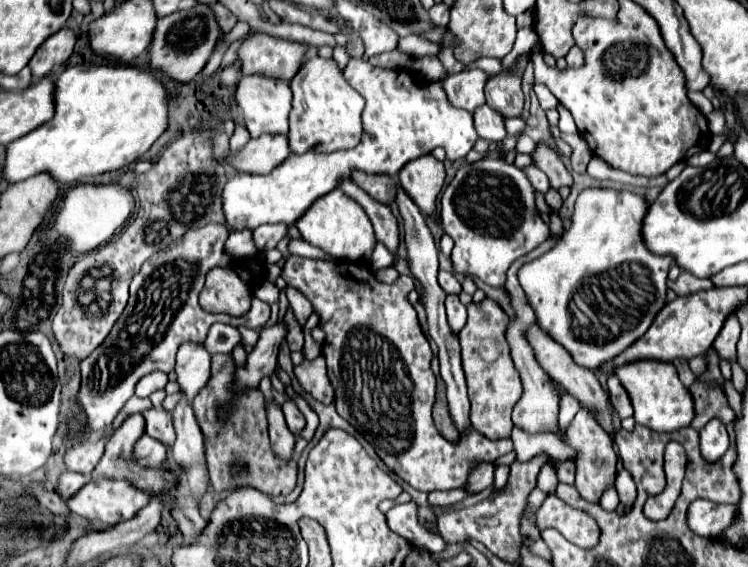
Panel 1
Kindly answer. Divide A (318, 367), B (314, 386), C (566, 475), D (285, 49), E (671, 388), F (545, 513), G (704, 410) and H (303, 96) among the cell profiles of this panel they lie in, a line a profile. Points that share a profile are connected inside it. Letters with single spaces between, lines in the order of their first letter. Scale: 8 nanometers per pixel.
A B
C
D
E
F
G
H

